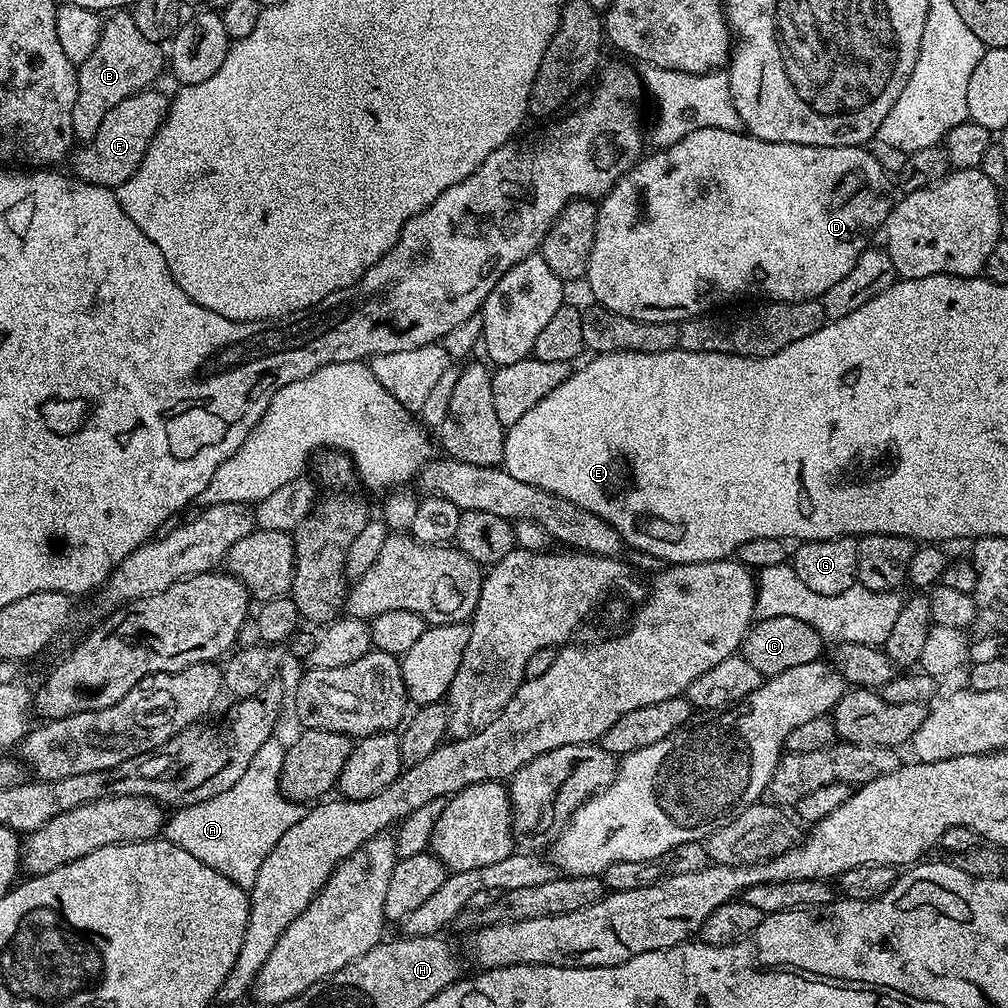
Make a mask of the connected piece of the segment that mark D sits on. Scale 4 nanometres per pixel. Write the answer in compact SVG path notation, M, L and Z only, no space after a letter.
M707 128L707 129L706 129L706 130L694 130L694 134L686 134L686 138L682 138L682 142L678 142L678 143L677 143L677 144L675 144L675 145L674 145L674 146L670 146L670 147L669 147L669 148L661 148L661 149L659 149L659 150L656 150L656 151L653 151L653 153L654 153L654 154L653 154L653 156L648 156L648 155L645 155L645 156L644 156L644 157L643 157L643 158L641 158L641 160L639 160L639 162L637 162L637 164L635 164L635 166L634 166L634 167L632 167L632 168L631 168L631 169L630 169L630 171L628 171L628 173L627 173L627 174L626 174L626 175L625 175L625 176L624 176L624 177L623 177L623 178L621 178L621 179L620 179L620 181L619 181L619 182L617 182L617 184L615 184L615 186L613 186L613 187L612 187L612 189L611 189L611 190L609 190L609 191L608 191L608 192L607 192L607 193L606 193L606 194L605 194L605 196L603 196L603 198L602 198L602 199L601 199L601 200L600 200L600 201L599 201L599 204L598 204L598 207L599 207L599 209L600 209L600 213L599 213L599 214L598 214L598 226L597 226L597 227L596 227L596 233L595 233L595 234L594 234L594 246L593 246L593 247L592 247L592 249L591 249L591 250L590 250L590 262L589 262L589 263L588 263L588 275L587 275L587 277L586 277L586 285L587 285L587 284L588 284L588 288L589 288L589 290L590 290L590 291L592 291L592 297L591 297L591 299L592 299L592 300L593 300L593 301L595 301L595 303L597 303L597 304L600 304L600 305L602 305L602 307L603 307L603 308L605 308L605 309L606 309L606 310L614 310L614 314L622 314L622 315L623 315L623 316L625 316L625 317L626 317L626 318L634 318L634 319L635 319L635 320L645 320L645 321L646 321L646 322L670 322L670 323L671 323L671 324L675 324L675 323L677 323L677 322L679 322L679 321L681 321L681 320L688 320L688 319L689 319L689 318L691 318L691 316L703 316L703 315L705 315L705 313L707 313L707 312L708 312L708 311L709 311L709 310L712 310L712 309L715 309L715 308L716 308L716 307L717 307L717 306L720 306L720 305L716 305L716 306L715 306L715 304L720 304L720 303L722 303L722 302L723 302L723 300L728 300L728 299L730 299L730 298L731 298L731 296L736 296L736 295L738 295L738 294L739 294L739 292L765 292L765 294L766 294L766 295L768 295L768 296L765 296L765 297L767 297L767 299L768 299L768 300L769 300L769 301L772 301L772 302L775 302L775 301L777 301L777 300L781 300L781 301L782 301L782 302L798 302L798 301L799 301L799 300L820 300L820 299L821 299L821 298L822 298L822 297L824 297L824 295L825 295L825 294L826 294L826 290L830 290L830 286L834 286L834 282L842 282L842 278L846 278L846 274L850 274L850 270L854 270L854 262L858 262L858 258L859 258L859 257L860 257L860 256L861 256L861 254L862 254L862 253L863 253L863 252L864 252L864 250L865 250L865 248L867 248L867 247L869 247L869 244L870 244L870 241L871 241L871 240L868 240L868 239L870 239L870 238L871 238L871 236L872 236L872 231L874 231L874 230L875 230L875 228L876 228L876 231L877 231L877 229L879 229L879 228L880 228L880 227L881 227L881 225L883 225L883 223L884 223L884 221L885 221L885 220L887 220L887 218L888 218L888 213L889 213L889 211L890 211L890 199L889 199L889 200L888 200L888 181L890 181L890 180L889 180L889 177L888 177L888 176L887 176L887 175L886 175L886 173L885 173L885 170L884 170L884 168L883 168L883 167L882 167L882 166L881 166L881 165L880 165L880 164L879 164L879 162L878 162L878 161L877 161L877 160L876 160L876 159L875 159L875 157L873 157L873 156L872 156L872 153L870 153L870 152L869 152L869 149L868 149L868 148L867 148L867 147L864 147L864 146L861 146L861 147L859 147L859 148L819 148L819 147L818 147L818 146L798 146L798 145L797 145L797 144L775 144L775 143L774 143L774 142L766 142L766 141L765 141L765 140L759 140L759 139L758 139L758 137L756 137L756 136L749 136L749 135L747 135L747 134L745 134L745 133L744 133L744 132L743 132L743 131L739 131L739 132L731 132L731 131L730 131L730 130L714 130L714 129L713 129L713 128Z

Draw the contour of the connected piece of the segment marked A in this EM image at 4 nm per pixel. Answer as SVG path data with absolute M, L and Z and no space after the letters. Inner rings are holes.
M279 738L262 742L258 754L254 754L254 762L246 766L246 772L230 790L222 790L222 794L206 802L175 809L162 829L163 839L182 846L186 854L194 854L194 858L210 866L210 870L218 870L218 874L230 878L230 882L250 890L262 862L266 862L266 854L274 850L278 838L302 819L306 811L303 803L288 799L280 790L285 749L285 741Z

